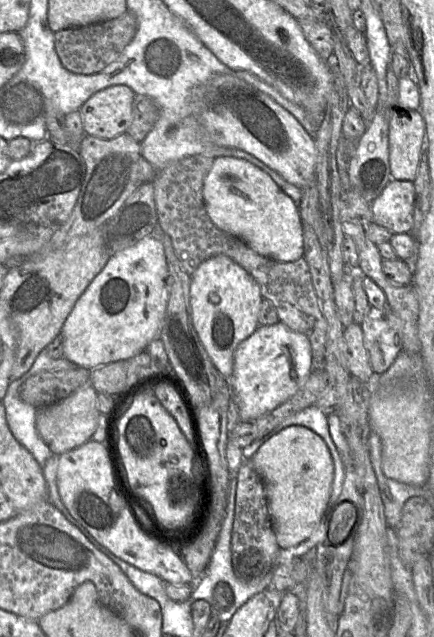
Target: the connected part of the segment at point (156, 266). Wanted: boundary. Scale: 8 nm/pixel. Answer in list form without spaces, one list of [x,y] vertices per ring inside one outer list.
[[[153,235],[111,256],[77,300],[61,334],[63,356],[88,369],[127,361],[158,337],[165,317],[169,290],[164,245]]]

